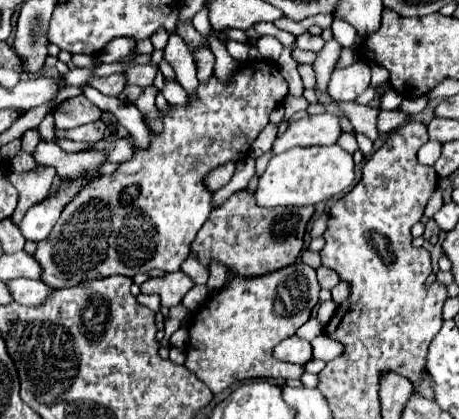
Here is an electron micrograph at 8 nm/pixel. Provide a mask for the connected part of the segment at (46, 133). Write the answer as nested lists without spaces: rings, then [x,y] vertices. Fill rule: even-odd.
[[[52,107],[47,115],[44,117],[43,121],[38,127],[38,131],[40,133],[41,138],[51,141],[53,138],[55,138],[55,134],[53,132],[54,128],[54,117],[53,117],[53,111],[55,110],[55,107]]]

